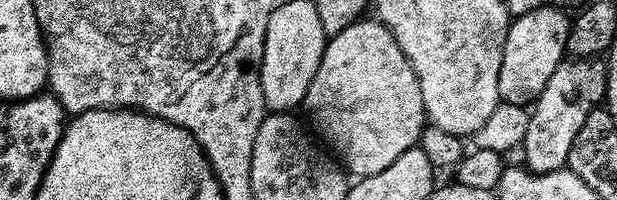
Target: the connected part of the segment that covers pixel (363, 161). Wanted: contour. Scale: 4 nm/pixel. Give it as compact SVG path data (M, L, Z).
M363 17L357 23L348 25L348 29L340 29L340 33L327 38L320 69L316 69L312 85L308 85L304 111L310 114L314 122L313 130L318 130L330 142L329 150L354 177L388 169L400 153L419 142L422 130L428 123L418 78L408 57L400 49L396 37L392 37L390 30L374 17Z

